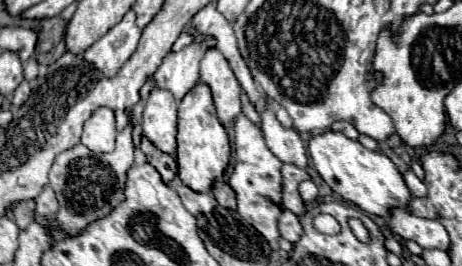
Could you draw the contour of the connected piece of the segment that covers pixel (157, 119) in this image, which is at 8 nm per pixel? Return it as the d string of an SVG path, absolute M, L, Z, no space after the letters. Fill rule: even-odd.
M153 89L143 111L143 133L163 153L175 155L177 143L177 101L171 91Z

